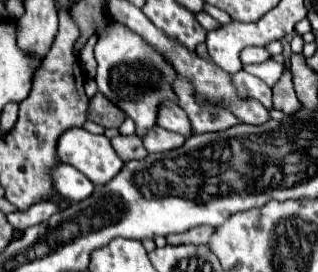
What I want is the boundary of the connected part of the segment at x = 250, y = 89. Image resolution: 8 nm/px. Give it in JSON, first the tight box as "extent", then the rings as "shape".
{"extent":[231,71,273,109],"shape":[[[237,71],[231,75],[233,87],[237,89],[237,97],[241,99],[257,99],[265,109],[273,109],[273,101],[271,101],[271,87],[267,87],[261,79],[245,73],[245,71]]]}

